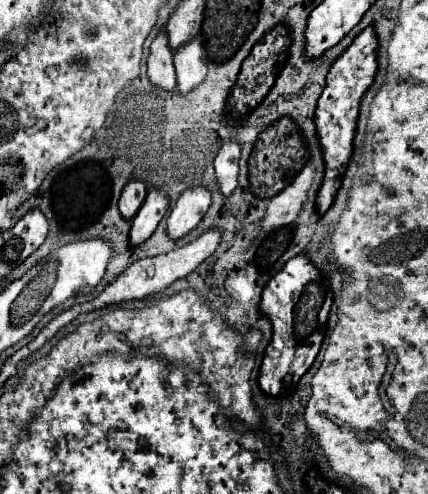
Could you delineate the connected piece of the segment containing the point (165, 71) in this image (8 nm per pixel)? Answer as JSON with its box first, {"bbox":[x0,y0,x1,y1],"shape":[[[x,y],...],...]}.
{"bbox":[147,30,177,90],"shape":[[[159,30],[157,38],[151,44],[151,54],[147,58],[147,74],[149,80],[155,86],[161,86],[165,90],[173,90],[177,80],[175,80],[175,66],[173,66],[173,50],[169,48],[167,32]]]}

